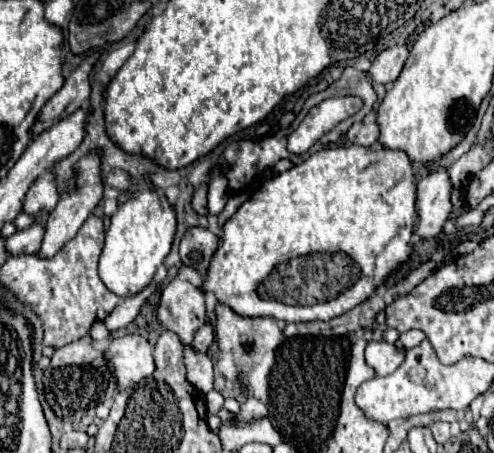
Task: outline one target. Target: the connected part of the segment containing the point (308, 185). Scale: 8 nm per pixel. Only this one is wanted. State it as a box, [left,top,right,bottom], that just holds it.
[203,146,415,322]

